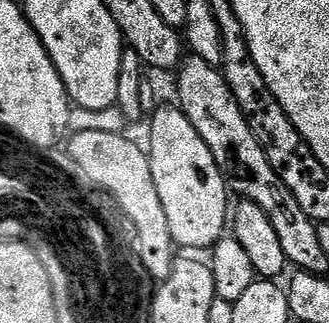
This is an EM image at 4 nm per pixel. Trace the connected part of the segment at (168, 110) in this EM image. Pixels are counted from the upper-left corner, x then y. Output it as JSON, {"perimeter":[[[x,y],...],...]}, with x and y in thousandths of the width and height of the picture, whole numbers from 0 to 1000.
{"perimeter":[[[474,325],[456,365],[459,452],[447,492],[465,533],[465,570],[477,570],[477,607],[489,607],[489,644],[502,644],[502,681],[514,681],[520,740],[535,765],[571,762],[581,780],[626,777],[681,734],[687,700],[693,709],[696,567],[647,495],[647,471],[605,430],[599,396],[574,384],[574,359],[562,359],[541,325]]]}

